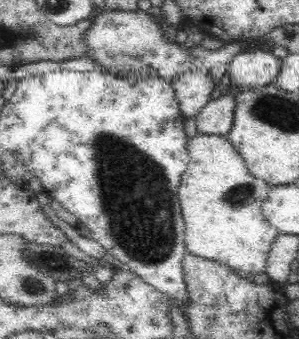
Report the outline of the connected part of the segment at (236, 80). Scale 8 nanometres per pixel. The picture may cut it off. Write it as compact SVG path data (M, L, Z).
M255 50L237 54L229 64L231 84L239 90L256 89L276 82L280 59L272 52Z

